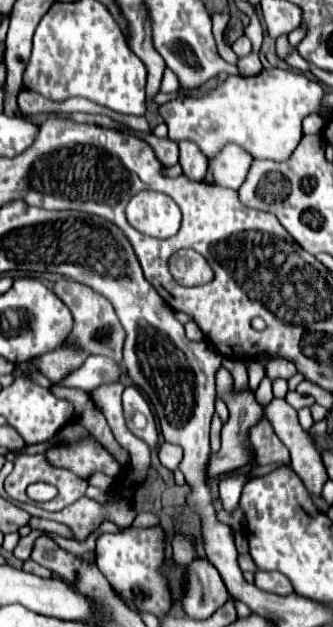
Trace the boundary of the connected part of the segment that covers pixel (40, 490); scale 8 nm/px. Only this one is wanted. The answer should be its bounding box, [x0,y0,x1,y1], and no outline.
[27,482,55,501]

